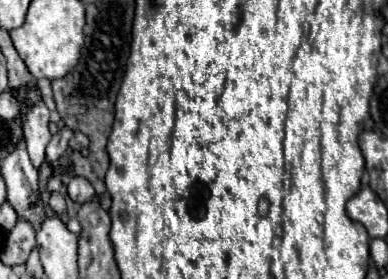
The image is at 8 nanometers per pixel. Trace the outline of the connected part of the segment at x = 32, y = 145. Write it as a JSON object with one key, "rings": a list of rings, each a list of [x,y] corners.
{"rings":[[[45,102],[37,104],[37,108],[29,108],[29,116],[25,116],[23,132],[25,132],[25,142],[27,142],[27,152],[31,156],[31,162],[35,168],[41,166],[45,160],[45,146],[51,140],[51,132],[47,128],[49,124],[49,110]]]}

